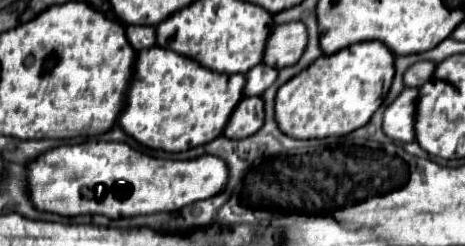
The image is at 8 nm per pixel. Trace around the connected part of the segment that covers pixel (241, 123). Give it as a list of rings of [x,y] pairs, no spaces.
[[[246,96],[232,112],[232,120],[228,120],[228,128],[224,128],[224,136],[228,138],[244,138],[252,136],[264,126],[264,100],[258,96]]]

